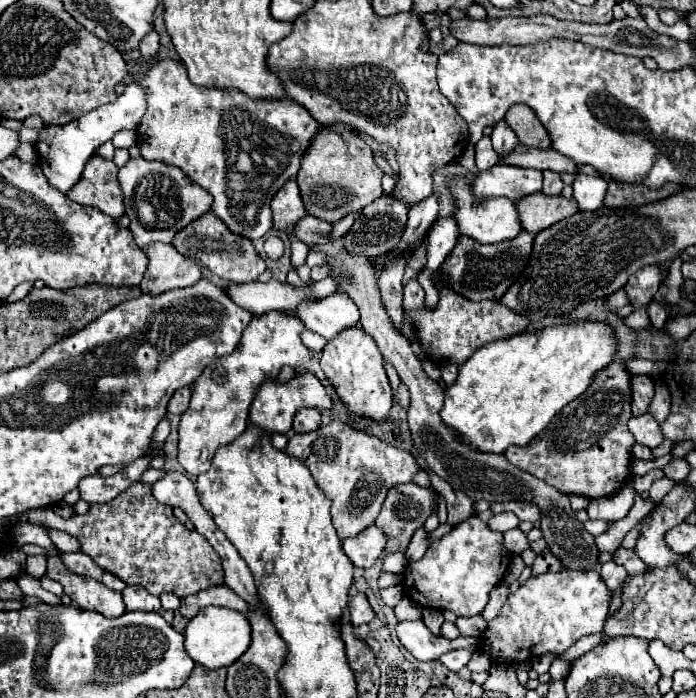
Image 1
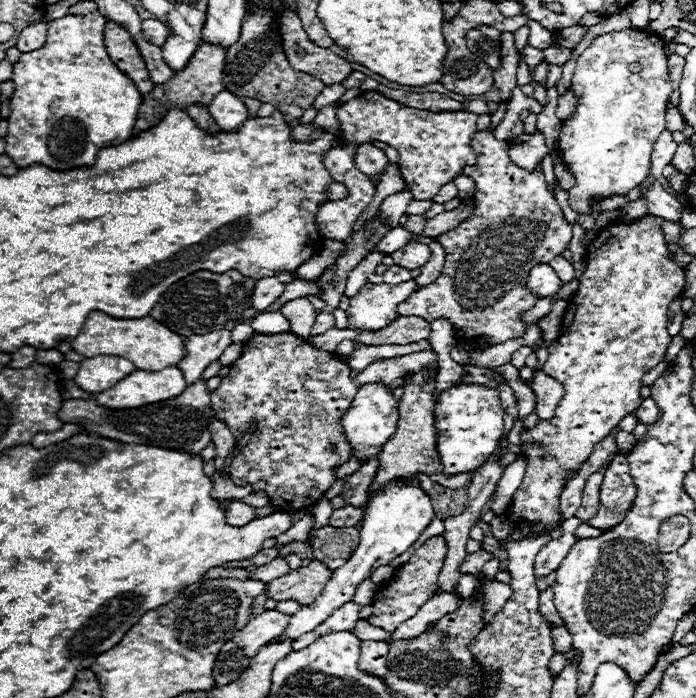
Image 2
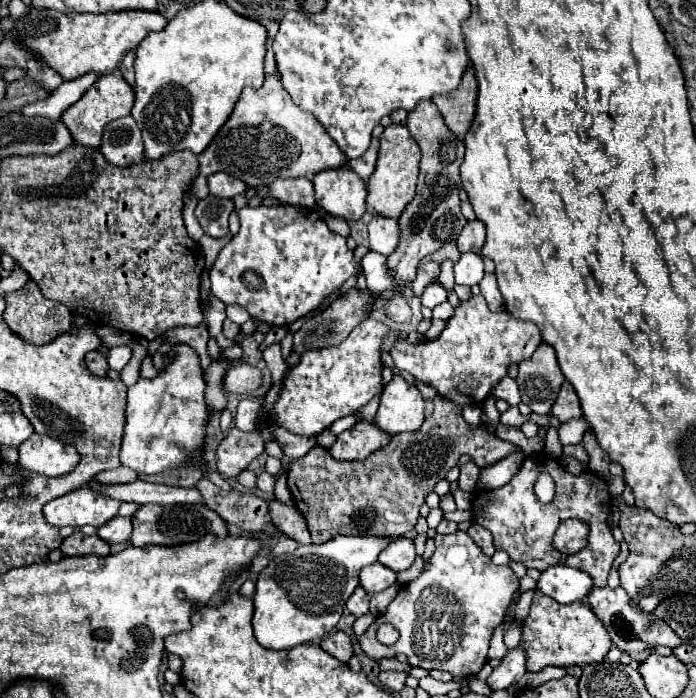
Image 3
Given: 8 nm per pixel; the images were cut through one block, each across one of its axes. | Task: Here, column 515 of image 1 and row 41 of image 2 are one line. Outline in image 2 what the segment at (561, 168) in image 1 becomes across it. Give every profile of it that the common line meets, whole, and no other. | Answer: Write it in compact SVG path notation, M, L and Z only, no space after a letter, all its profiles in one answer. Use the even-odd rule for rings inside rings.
M156 18L154 20L142 20L142 34L150 44L162 46L166 42L166 36L168 36L168 26Z

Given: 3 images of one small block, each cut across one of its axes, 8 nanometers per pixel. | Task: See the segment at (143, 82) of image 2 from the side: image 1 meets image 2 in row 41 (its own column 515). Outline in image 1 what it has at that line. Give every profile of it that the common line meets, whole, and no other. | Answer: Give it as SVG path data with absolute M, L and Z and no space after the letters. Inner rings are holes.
M516 104L506 112L504 120L516 132L516 136L520 138L522 144L534 146L534 148L540 148L540 150L552 148L550 134L546 132L544 124L538 120L536 112L532 112L532 108L528 108L524 104Z

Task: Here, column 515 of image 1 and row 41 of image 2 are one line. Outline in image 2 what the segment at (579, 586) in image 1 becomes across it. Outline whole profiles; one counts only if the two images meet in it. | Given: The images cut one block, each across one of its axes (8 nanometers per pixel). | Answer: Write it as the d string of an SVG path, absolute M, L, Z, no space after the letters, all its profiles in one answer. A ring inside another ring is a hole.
M620 30L620 32L610 32L610 34L602 34L598 38L592 40L592 44L578 56L578 62L576 62L576 70L574 70L574 76L572 76L572 90L574 94L578 96L578 106L576 110L570 114L570 118L566 118L562 122L562 128L560 128L560 138L558 138L558 152L562 154L564 158L564 164L568 168L568 172L576 178L576 184L574 188L568 190L568 204L572 210L576 210L578 214L592 214L592 200L602 200L602 198L610 198L610 196L626 196L632 188L636 188L638 184L642 184L648 174L650 174L650 158L652 158L652 150L654 150L654 144L658 140L658 136L666 130L666 110L668 110L668 98L672 94L672 82L670 82L670 76L668 76L668 56L664 52L664 40L658 40L658 36L652 36L652 34L646 34L646 32L640 32L640 30ZM632 62L638 62L642 66L640 72L630 72L628 70L628 64Z

